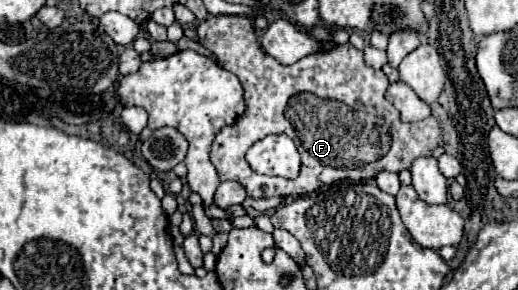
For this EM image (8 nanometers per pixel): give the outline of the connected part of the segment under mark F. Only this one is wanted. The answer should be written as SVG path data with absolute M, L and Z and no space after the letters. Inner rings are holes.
M208 16L202 20L196 28L199 42L212 52L212 58L232 74L236 74L244 86L244 100L246 100L246 112L236 120L232 126L224 128L210 150L210 160L218 170L220 180L236 180L242 184L250 198L272 198L272 196L284 196L284 198L298 198L315 192L318 184L332 184L336 180L370 180L378 172L400 172L408 170L412 160L418 156L430 156L436 146L442 144L442 132L438 126L438 120L434 116L428 116L420 122L404 124L398 116L398 110L386 100L386 84L388 78L382 70L374 70L364 64L362 52L356 50L350 42L338 44L330 50L320 50L314 54L308 54L306 58L282 66L276 58L270 58L258 42L256 30L252 26L250 16ZM268 134L286 134L294 140L300 152L300 174L294 180L278 178L278 176L264 176L254 172L246 162L246 150L258 142L260 138L266 138Z

